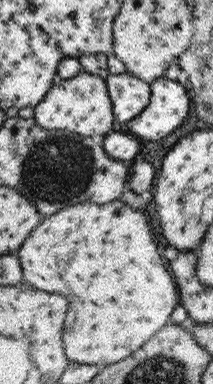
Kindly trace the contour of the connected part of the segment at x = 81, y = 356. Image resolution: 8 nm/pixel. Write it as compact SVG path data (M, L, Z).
M121 200L106 204L83 201L67 206L41 220L17 250L23 278L39 290L63 294L69 302L63 324L63 350L67 360L79 364L111 364L127 358L152 334L155 334L177 304L177 291L169 272L157 254L157 244L143 214L131 210Z

